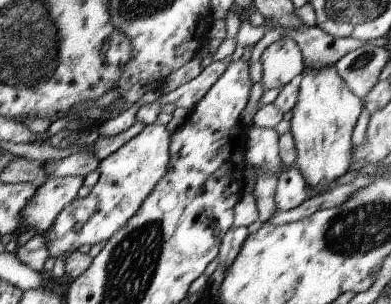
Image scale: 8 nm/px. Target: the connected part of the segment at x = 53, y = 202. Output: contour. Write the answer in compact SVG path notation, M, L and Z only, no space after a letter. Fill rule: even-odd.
M62 177L62 179L48 179L42 187L34 191L34 197L22 207L20 227L34 227L36 233L46 233L54 219L76 199L76 191L82 187L84 177Z

